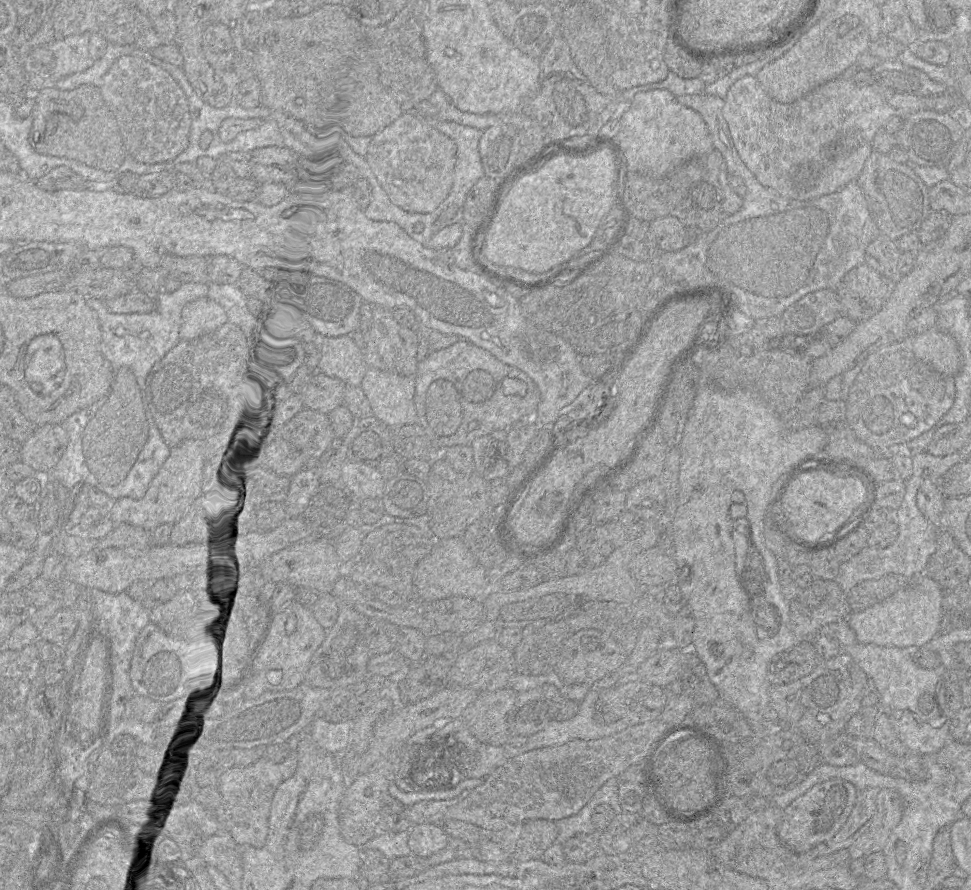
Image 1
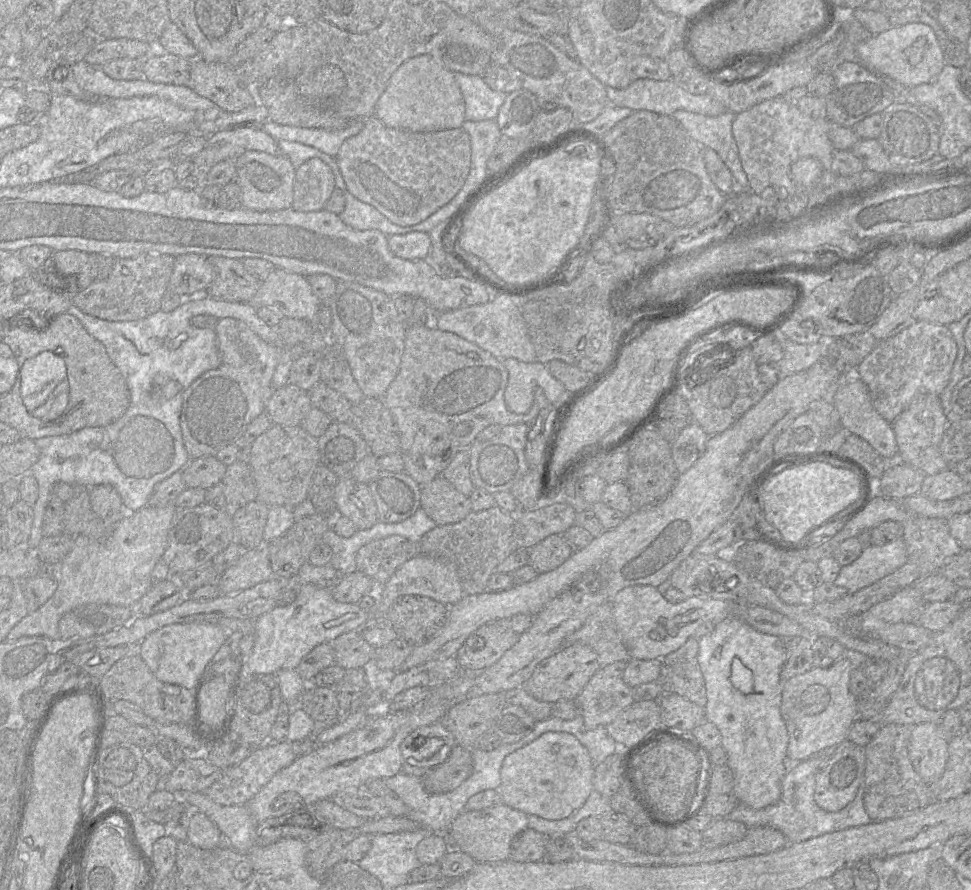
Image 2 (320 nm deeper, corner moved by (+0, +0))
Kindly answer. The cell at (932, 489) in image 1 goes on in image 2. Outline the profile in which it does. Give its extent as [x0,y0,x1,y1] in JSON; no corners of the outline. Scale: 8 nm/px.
[892,393,953,476]

